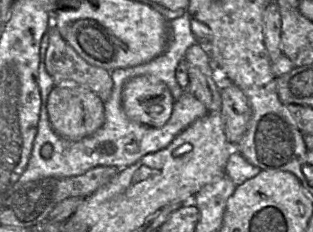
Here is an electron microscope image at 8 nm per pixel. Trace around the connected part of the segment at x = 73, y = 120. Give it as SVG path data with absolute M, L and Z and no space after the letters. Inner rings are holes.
M78 83L56 85L48 97L47 112L53 130L73 141L92 135L105 121L104 101L91 89Z

